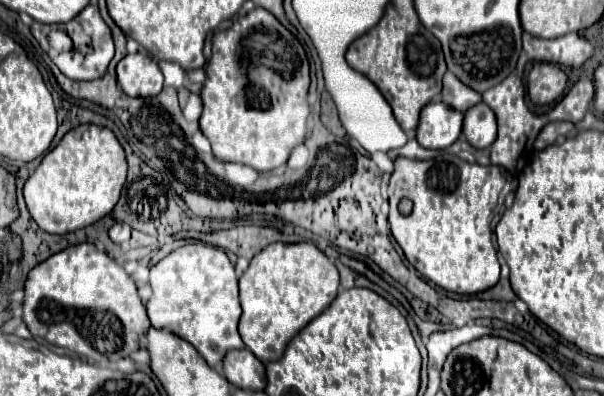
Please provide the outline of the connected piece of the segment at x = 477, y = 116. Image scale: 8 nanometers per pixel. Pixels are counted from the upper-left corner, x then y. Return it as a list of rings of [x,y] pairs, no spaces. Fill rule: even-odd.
[[[479,103],[465,113],[463,121],[463,135],[475,149],[487,149],[497,137],[497,119],[495,113],[485,105]]]

